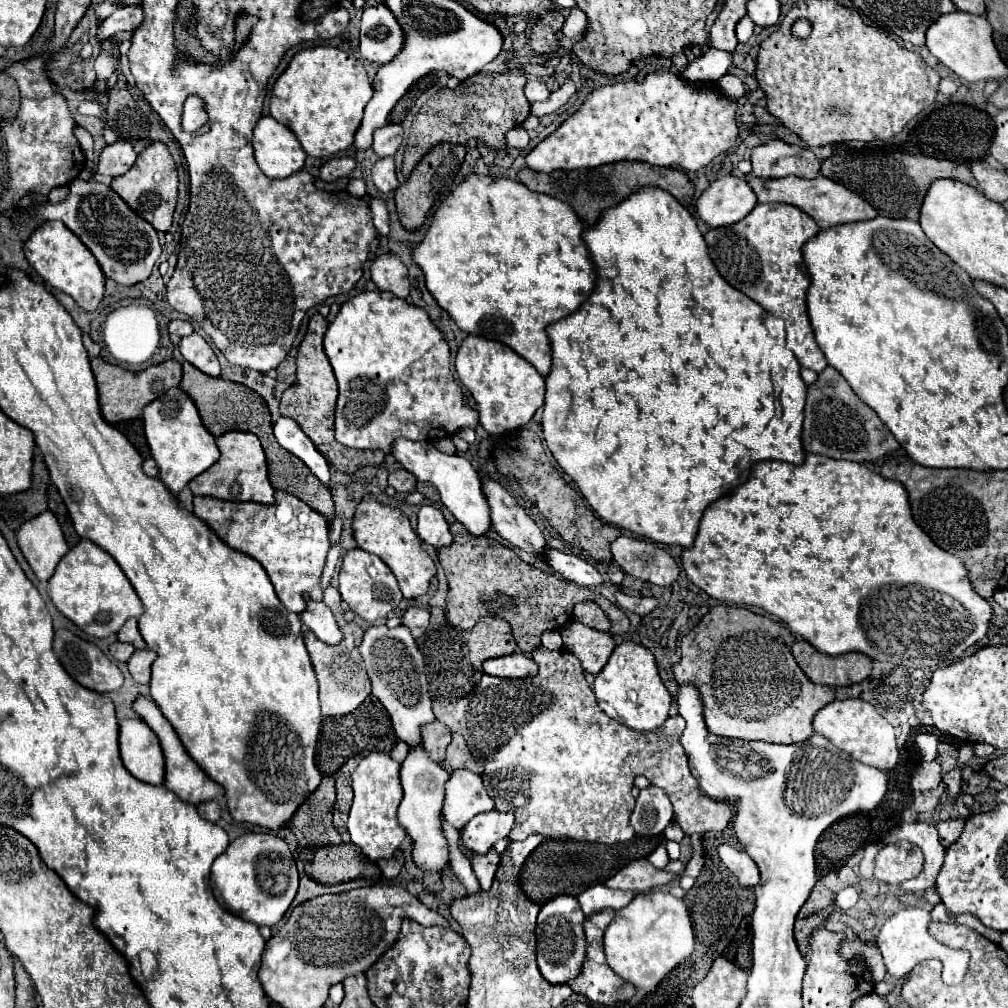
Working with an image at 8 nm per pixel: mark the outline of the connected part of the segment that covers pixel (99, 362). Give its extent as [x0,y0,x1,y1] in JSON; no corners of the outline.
[92,359,182,423]

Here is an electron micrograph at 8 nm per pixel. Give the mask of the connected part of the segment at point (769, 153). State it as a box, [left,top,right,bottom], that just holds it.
[750,139,820,179]

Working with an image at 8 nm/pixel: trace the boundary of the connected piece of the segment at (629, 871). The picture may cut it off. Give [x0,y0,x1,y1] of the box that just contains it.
[606,859,676,891]

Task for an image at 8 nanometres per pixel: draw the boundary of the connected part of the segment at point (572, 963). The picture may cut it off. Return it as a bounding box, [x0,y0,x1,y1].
[538,895,586,983]

